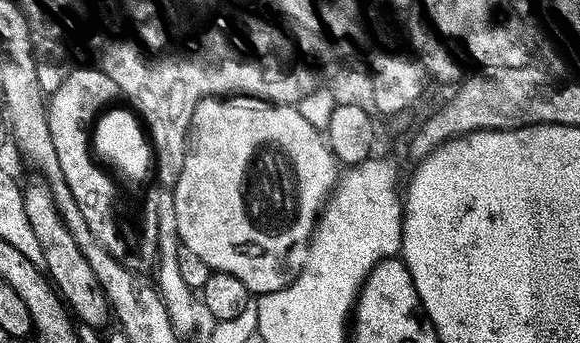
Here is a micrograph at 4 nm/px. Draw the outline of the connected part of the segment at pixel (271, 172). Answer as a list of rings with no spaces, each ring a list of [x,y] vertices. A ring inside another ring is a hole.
[[[216,97],[203,99],[197,105],[195,116],[191,122],[191,134],[187,141],[187,156],[185,169],[181,173],[181,181],[173,189],[177,205],[177,225],[182,246],[193,249],[212,272],[220,275],[232,275],[251,291],[252,296],[260,297],[278,290],[284,290],[297,281],[298,275],[305,269],[306,258],[309,257],[311,239],[319,224],[320,216],[327,207],[329,198],[333,195],[336,183],[341,174],[341,164],[331,152],[331,144],[327,142],[324,132],[318,131],[301,117],[298,106],[276,105],[267,103],[264,99],[254,97]]]

